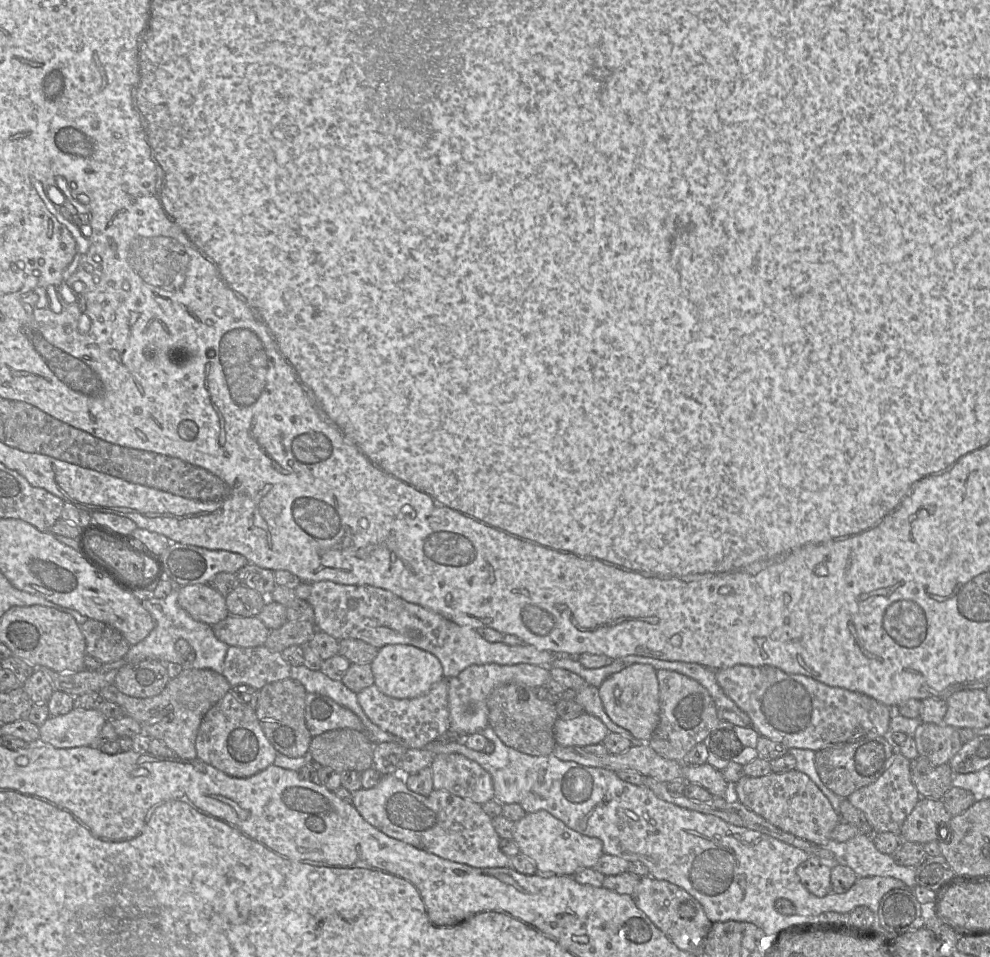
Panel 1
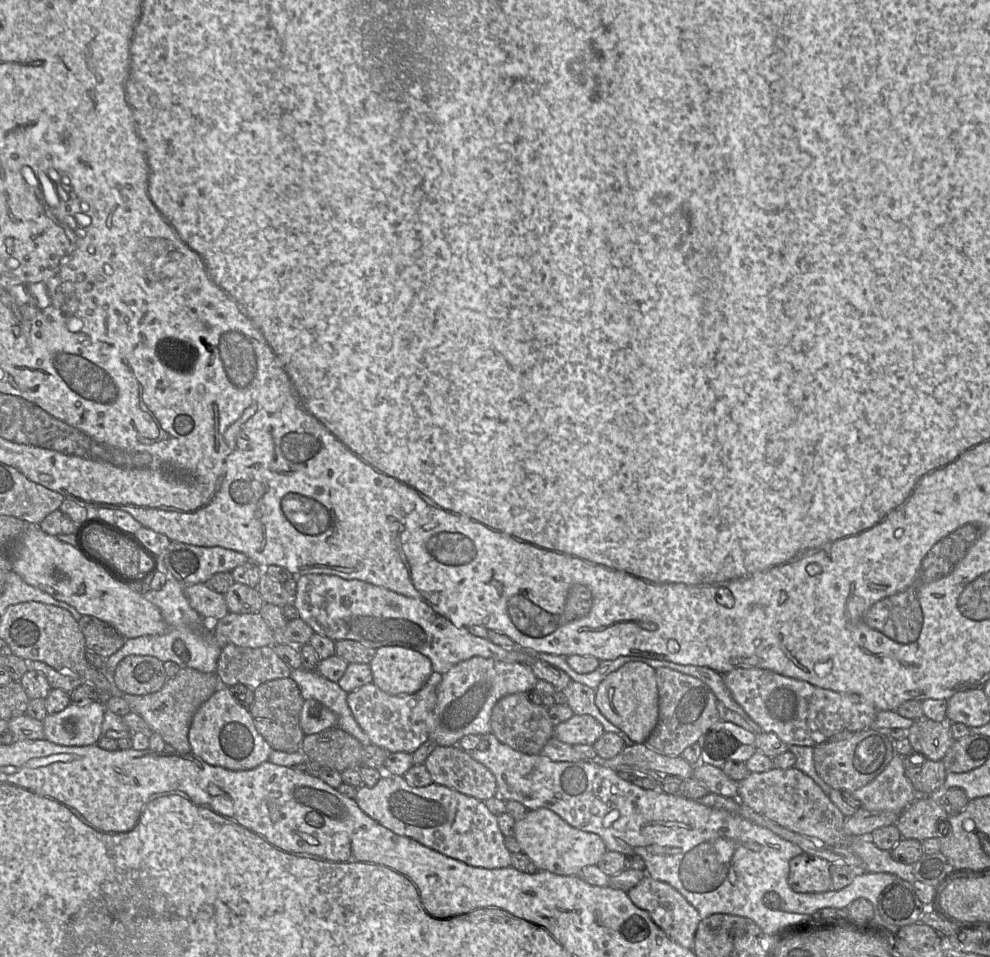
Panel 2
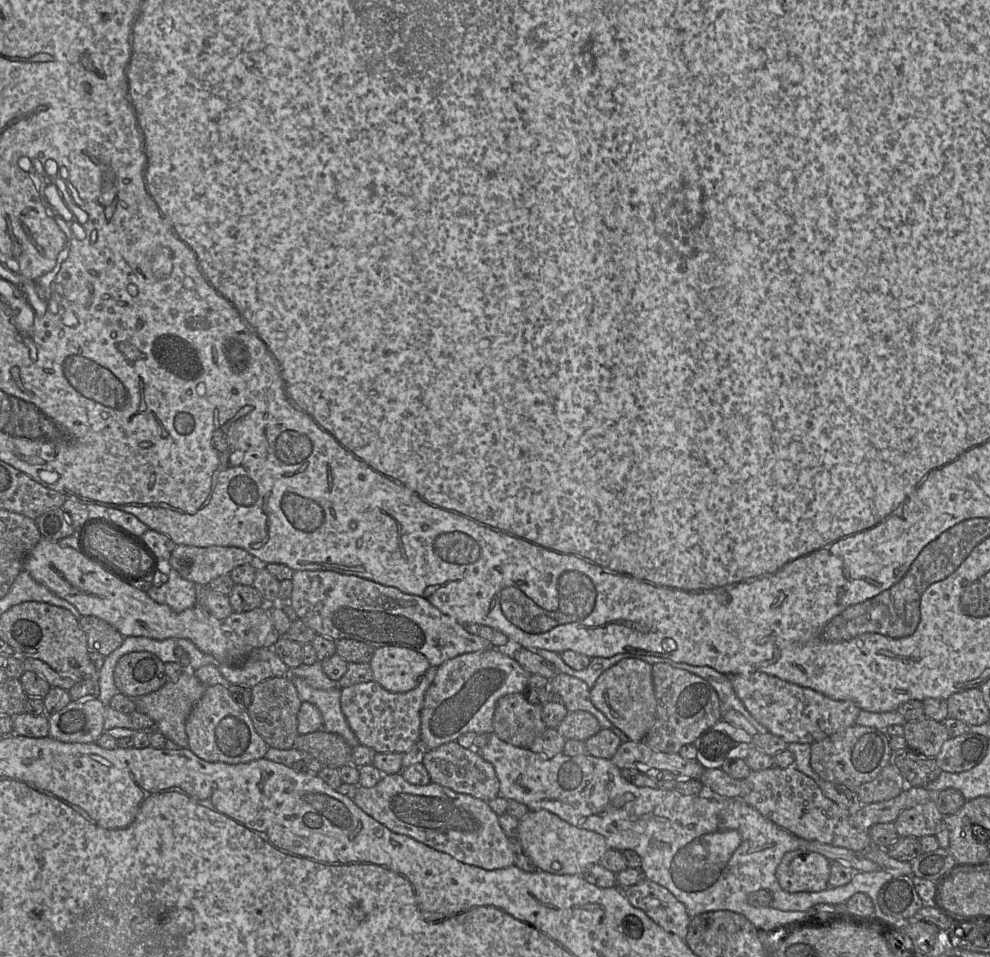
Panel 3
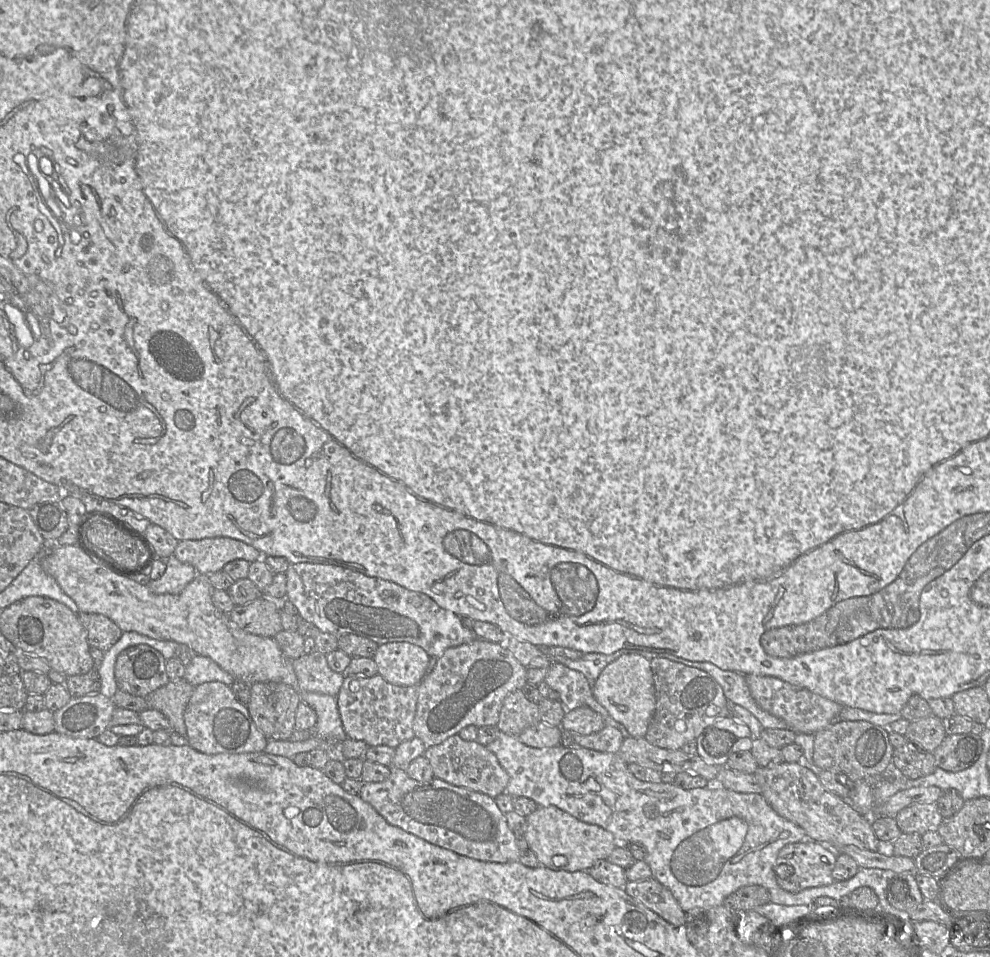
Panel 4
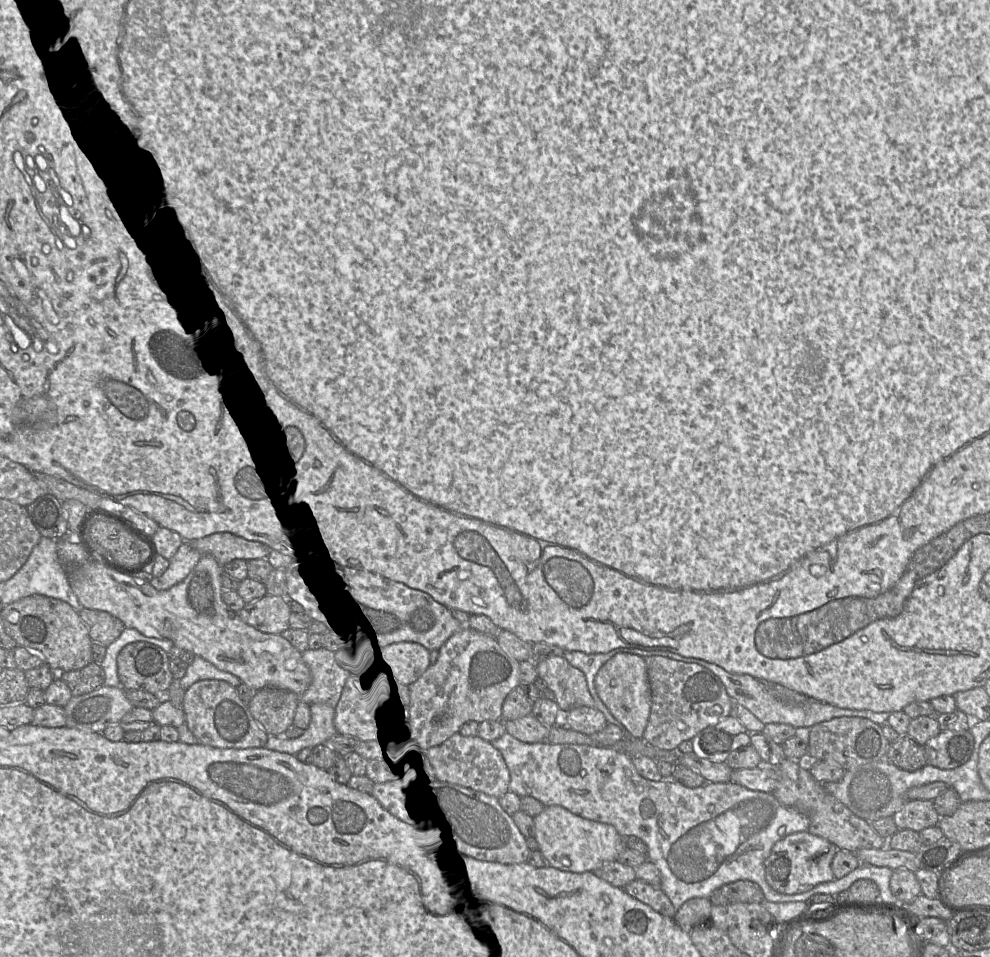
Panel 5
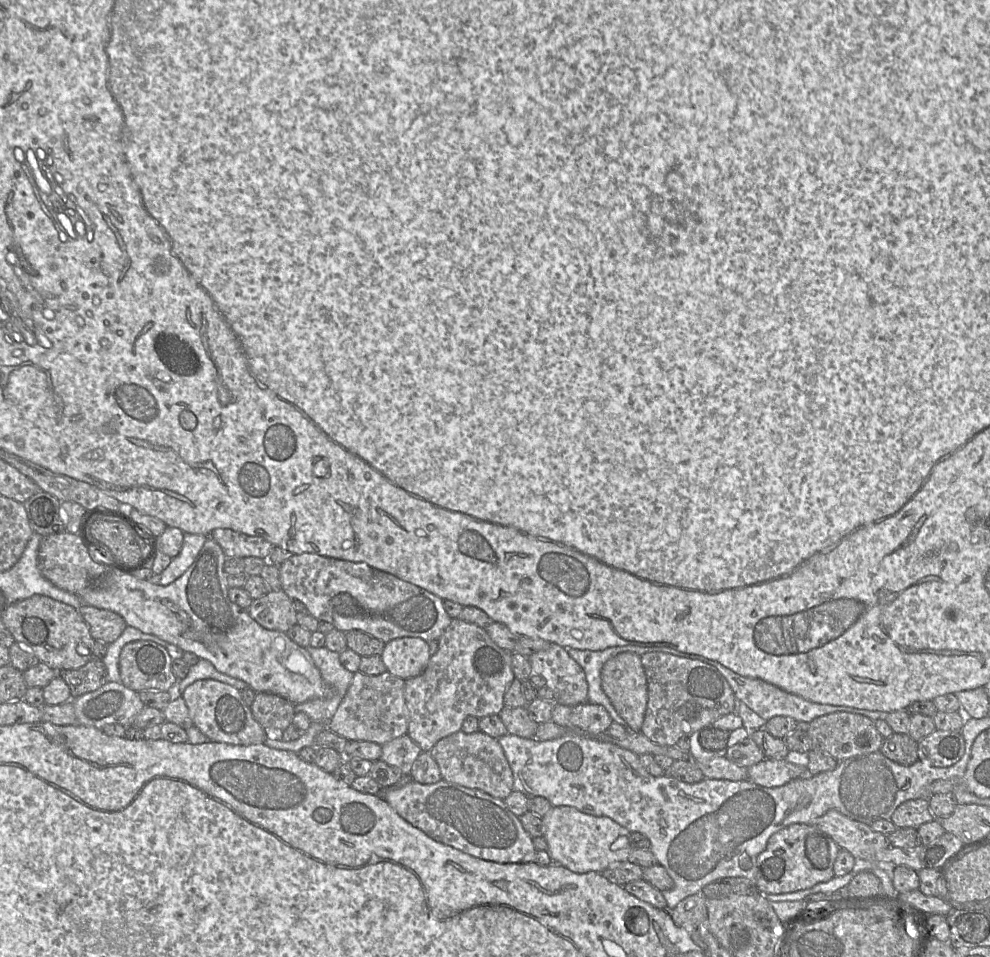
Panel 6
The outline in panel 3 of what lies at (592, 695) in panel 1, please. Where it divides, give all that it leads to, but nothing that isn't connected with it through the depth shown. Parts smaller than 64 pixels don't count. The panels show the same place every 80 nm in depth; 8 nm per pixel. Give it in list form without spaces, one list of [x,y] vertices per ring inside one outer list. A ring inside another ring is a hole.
[[[562,672],[549,681],[560,694],[562,703],[569,712],[578,710],[588,711],[598,719],[603,728],[614,731],[623,742],[632,740],[624,729],[612,723],[602,711],[596,708],[590,698],[591,689],[584,681]]]

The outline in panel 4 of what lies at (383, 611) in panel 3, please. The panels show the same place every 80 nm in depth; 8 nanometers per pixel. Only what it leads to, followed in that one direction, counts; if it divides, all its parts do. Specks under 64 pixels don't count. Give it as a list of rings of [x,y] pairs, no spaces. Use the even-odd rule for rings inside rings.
[[[309,562],[290,563],[285,575],[286,599],[297,607],[304,620],[314,624],[321,632],[336,637],[357,634],[378,645],[410,642],[423,648],[429,656],[437,658],[448,648],[478,638],[472,629],[462,625],[459,616],[440,607],[428,595],[390,580],[336,565]]]

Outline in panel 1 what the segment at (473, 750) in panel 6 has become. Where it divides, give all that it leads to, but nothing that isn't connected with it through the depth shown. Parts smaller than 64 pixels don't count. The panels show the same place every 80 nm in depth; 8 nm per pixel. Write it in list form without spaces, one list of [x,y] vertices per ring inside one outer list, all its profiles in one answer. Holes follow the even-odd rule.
[[[437,754],[430,768],[435,790],[445,790],[480,805],[494,799],[491,775],[461,754]]]

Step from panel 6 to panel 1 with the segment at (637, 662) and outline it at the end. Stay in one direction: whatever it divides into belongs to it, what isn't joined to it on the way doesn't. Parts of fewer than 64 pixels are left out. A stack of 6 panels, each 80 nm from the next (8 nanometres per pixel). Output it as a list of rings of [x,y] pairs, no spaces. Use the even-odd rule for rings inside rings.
[[[632,664],[607,678],[598,688],[610,720],[643,742],[649,741],[659,722],[660,697],[656,672],[650,665]]]

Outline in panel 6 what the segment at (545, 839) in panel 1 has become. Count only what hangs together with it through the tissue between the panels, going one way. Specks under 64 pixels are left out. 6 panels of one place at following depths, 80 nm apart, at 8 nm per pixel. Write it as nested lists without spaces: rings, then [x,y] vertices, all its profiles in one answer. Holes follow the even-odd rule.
[[[553,806],[542,817],[542,826],[552,864],[576,873],[601,873],[609,866],[628,861],[633,849],[628,829],[609,817],[586,814],[572,806]]]

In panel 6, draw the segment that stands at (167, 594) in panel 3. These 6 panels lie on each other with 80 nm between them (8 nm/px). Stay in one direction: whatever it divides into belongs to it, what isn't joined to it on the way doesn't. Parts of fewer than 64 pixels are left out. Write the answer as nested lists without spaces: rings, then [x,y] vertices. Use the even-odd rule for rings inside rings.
[[[184,533],[180,553],[172,559],[169,566],[160,574],[153,574],[149,582],[167,586],[178,579],[195,561],[208,537],[201,534]]]

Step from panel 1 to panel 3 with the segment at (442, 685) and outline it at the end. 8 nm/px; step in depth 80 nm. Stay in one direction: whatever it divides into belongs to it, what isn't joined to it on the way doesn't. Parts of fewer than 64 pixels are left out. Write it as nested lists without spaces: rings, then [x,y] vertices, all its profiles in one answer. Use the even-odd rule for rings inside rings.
[[[430,666],[417,687],[407,692],[389,692],[376,681],[341,689],[341,710],[358,741],[376,751],[405,753],[420,740],[421,709],[424,696],[434,680],[437,668]]]

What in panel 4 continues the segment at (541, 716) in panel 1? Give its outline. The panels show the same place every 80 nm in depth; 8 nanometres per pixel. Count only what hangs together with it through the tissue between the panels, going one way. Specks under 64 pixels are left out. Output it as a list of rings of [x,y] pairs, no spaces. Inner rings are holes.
[[[520,689],[505,697],[497,727],[503,733],[518,737],[526,728],[539,721],[541,720],[538,704],[529,701]]]

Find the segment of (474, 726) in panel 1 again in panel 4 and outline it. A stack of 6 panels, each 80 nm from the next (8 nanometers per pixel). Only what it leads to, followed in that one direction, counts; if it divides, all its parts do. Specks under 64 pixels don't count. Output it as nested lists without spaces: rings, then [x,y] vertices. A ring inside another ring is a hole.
[[[476,638],[470,643],[448,648],[437,659],[435,668],[427,673],[418,684],[416,713],[413,722],[415,737],[423,742],[425,748],[429,748],[458,734],[466,726],[497,725],[505,697],[527,684],[526,670],[527,668],[512,655],[503,643]]]

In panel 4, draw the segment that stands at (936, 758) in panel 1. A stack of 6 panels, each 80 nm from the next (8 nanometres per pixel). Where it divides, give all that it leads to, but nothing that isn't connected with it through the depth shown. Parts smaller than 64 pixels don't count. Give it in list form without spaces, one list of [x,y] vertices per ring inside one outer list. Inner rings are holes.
[[[935,715],[909,721],[905,737],[908,741],[933,752],[944,740],[946,732],[942,719]]]

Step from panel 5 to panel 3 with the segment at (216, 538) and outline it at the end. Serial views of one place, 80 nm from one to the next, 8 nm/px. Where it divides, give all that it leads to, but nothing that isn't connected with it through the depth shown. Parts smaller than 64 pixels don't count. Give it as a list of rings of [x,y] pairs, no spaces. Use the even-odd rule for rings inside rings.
[[[176,545],[164,563],[198,587],[207,587],[212,580],[230,574],[240,565],[258,564],[255,557],[242,548],[188,545]]]

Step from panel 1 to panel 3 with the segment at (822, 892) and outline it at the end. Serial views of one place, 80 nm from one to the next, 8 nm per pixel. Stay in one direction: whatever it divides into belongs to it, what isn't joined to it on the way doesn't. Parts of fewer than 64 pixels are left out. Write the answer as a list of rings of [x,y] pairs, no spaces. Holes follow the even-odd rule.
[[[808,850],[787,852],[776,869],[776,878],[784,891],[820,892],[829,888],[831,861]]]

